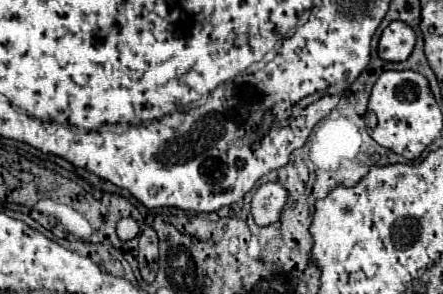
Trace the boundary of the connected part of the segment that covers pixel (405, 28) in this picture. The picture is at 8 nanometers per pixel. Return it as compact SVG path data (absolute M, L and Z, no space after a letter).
M392 22L380 36L378 54L388 62L404 62L416 44L416 34L406 22Z

